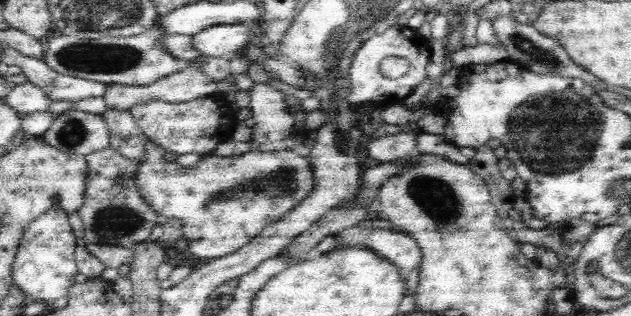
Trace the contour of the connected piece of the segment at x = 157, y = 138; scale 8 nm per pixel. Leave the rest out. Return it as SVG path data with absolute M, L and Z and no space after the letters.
M215 94L178 103L151 100L133 106L129 112L147 141L153 147L159 147L163 151L163 156L172 159L185 154L197 154L200 158L210 156L219 140L227 136L227 132L217 132L221 130L219 118L223 112L215 100Z

